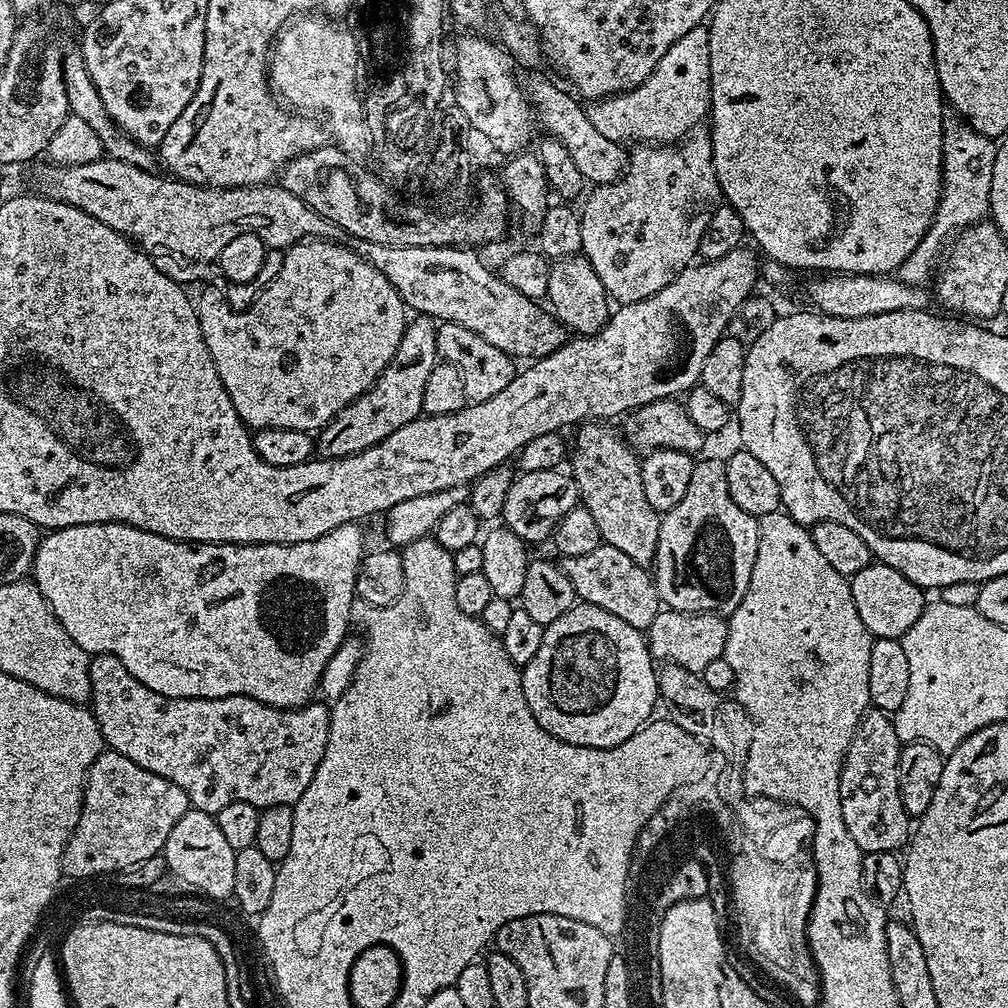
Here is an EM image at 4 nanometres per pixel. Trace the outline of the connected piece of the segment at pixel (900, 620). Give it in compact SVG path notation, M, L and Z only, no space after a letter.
M873 562L866 566L866 570L858 570L850 578L852 593L854 594L854 606L858 606L858 618L876 638L890 638L899 640L922 618L922 610L926 603L925 589L919 588L910 578L898 574L894 566L886 566L879 562Z

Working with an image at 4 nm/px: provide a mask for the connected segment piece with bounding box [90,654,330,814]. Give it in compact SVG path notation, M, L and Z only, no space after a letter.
M96 654L90 660L90 707L111 751L138 762L146 770L182 786L191 807L215 814L230 802L250 802L261 810L279 804L296 804L302 790L310 786L330 734L330 708L327 703L309 702L303 708L272 708L249 696L227 696L187 700L154 694L116 656Z

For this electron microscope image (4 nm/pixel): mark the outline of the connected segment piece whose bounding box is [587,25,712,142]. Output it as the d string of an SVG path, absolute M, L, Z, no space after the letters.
M700 25L666 50L646 82L616 96L591 101L588 117L600 133L617 142L679 142L703 116L705 119L711 109L711 94L709 32Z

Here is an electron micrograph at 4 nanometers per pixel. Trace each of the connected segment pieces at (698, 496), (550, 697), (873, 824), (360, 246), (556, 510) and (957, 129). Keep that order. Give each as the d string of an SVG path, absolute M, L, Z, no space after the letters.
M697 459L692 466L690 486L686 486L686 498L660 517L654 579L661 601L676 612L731 614L742 602L746 586L750 586L750 574L754 574L754 562L758 558L759 537L759 519L746 514L746 510L730 498L727 463L723 459Z
M583 602L573 604L570 610L566 610L566 614L562 614L562 618L550 622L545 627L542 646L538 646L538 654L534 654L534 658L530 658L530 662L523 665L522 668L526 702L530 706L530 714L534 718L538 718L538 726L542 726L542 730L554 734L554 738L558 738L562 742L570 742L574 746L586 746L587 748L618 746L653 719L654 713L652 711L655 710L656 702L658 703L658 697L661 695L660 687L657 684L657 673L657 665L653 661L645 633L641 629L630 626L630 622L622 622L622 618L610 614L610 610L602 610L602 606Z
M869 710L860 719L854 738L846 750L844 765L840 771L840 797L842 798L842 818L846 818L846 830L850 830L850 838L858 842L861 853L886 850L896 852L905 847L910 836L910 817L902 806L902 798L898 790L898 758L901 742L892 725L892 716L886 712Z
M373 240L351 241L352 251L357 252L398 294L404 299L405 305L413 313L430 316L437 322L466 326L468 330L474 330L474 334L486 338L490 346L498 346L506 355L513 358L528 356L527 358L539 358L550 355L564 345L566 328L547 307L542 307L537 301L532 300L519 292L514 286L508 285L500 274L491 272L480 261L479 251L468 246L445 246L439 248L430 246L414 246L413 244L379 244Z
M555 468L521 471L506 494L502 524L514 534L518 534L518 538L522 538L525 544L535 546L543 540L545 543L556 531L558 522L562 522L562 518L566 518L566 514L570 514L570 510L574 510L579 504L580 491L576 479L567 471Z
M955 110L944 113L942 134L943 186L935 225L948 232L961 231L970 224L979 224L989 215L990 182L994 182L994 158L998 144L993 137L978 134L968 121Z

